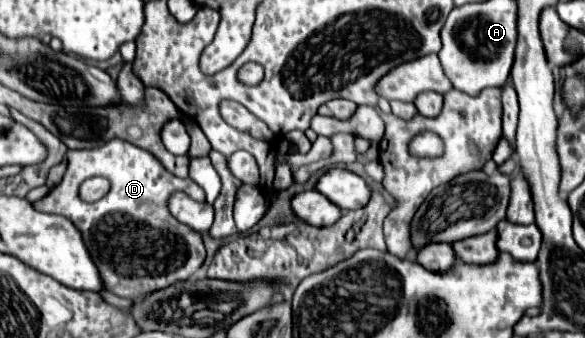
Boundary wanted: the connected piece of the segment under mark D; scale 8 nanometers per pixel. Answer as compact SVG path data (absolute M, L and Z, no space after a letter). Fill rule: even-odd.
M113 138L91 150L69 150L67 160L69 168L61 184L33 206L41 212L65 216L79 228L109 292L129 300L143 300L157 290L187 280L201 268L205 260L201 234L181 224L169 212L173 192L185 192L197 202L205 200L205 192L191 178L169 174L153 154L121 138ZM93 176L107 178L111 192L103 200L83 202L79 198L79 186L85 178Z

